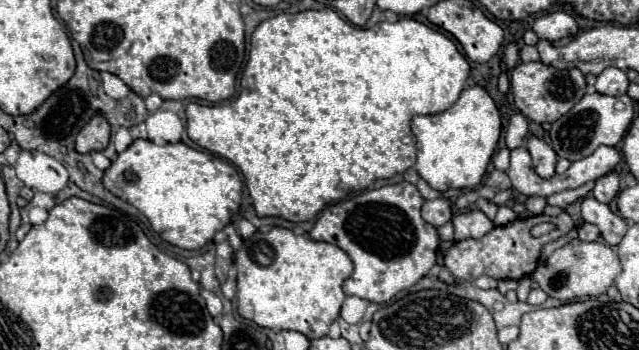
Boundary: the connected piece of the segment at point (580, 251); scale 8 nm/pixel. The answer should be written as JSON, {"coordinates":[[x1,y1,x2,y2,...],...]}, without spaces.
{"coordinates":[[573,240,563,248,555,250,545,262,541,262,529,278,535,280,539,288,547,292,551,298,571,302,575,298,591,298,605,294,607,288,613,284,613,280,619,276,619,272,621,262,615,248,607,246,605,242]]}

